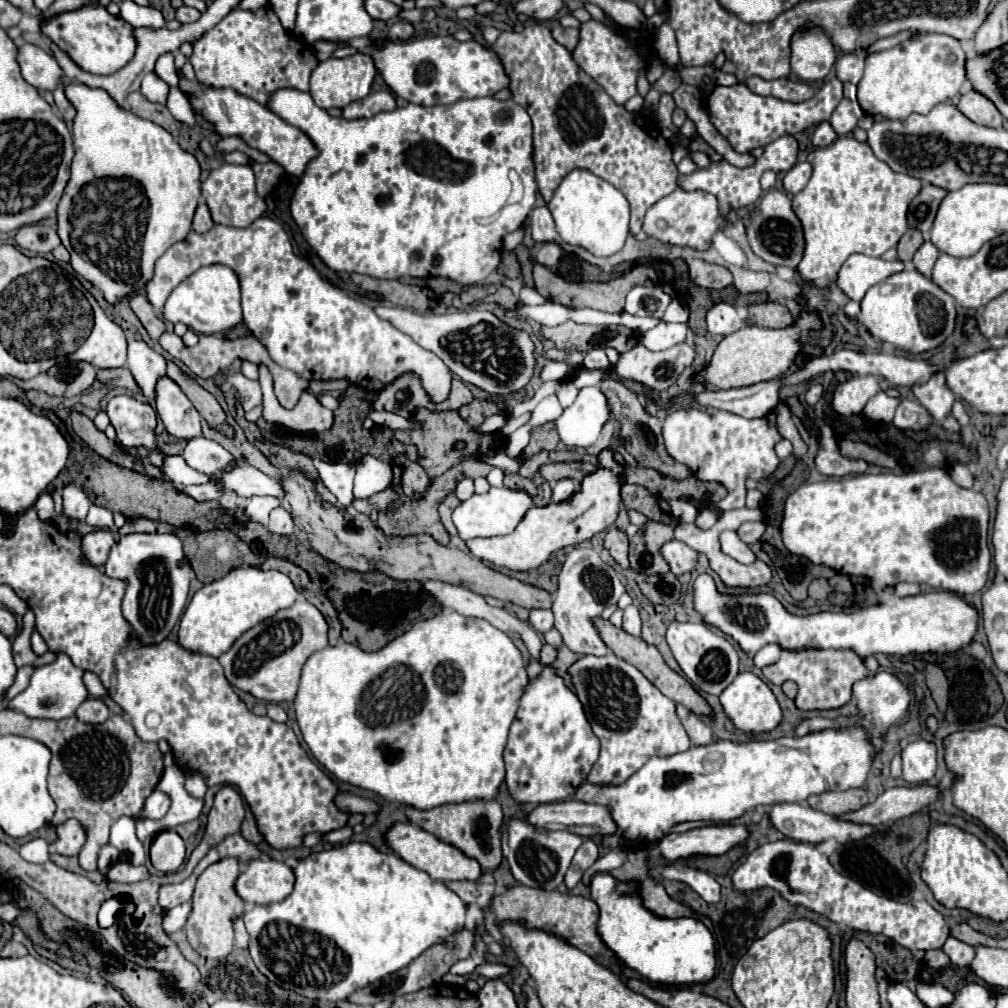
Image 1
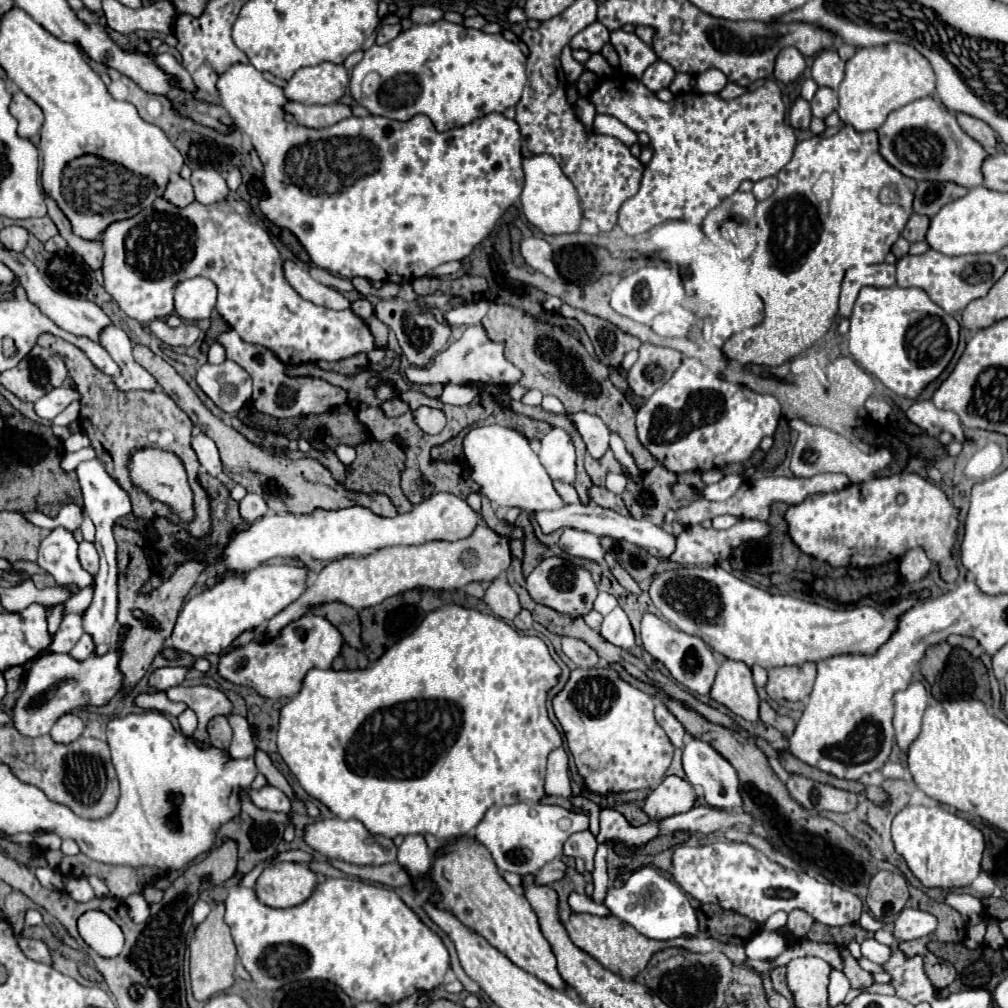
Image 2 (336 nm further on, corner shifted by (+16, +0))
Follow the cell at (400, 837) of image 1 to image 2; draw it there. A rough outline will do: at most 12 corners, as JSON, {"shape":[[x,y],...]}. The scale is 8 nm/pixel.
{"shape":[[320,819],[306,843],[356,865],[396,861],[396,845],[364,823]]}

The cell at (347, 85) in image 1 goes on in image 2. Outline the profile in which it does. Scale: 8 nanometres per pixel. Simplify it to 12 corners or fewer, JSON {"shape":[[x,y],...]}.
{"shape":[[344,65],[300,69],[284,87],[290,101],[336,103],[348,87]]}

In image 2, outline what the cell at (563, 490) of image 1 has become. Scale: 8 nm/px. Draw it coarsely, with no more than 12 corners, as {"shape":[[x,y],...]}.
{"shape":[[566,527],[558,545],[568,555],[604,561],[600,537]]}

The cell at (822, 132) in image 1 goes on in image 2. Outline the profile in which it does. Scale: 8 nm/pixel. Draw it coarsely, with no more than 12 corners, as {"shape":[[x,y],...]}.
{"shape":[[798,97],[790,109],[790,125],[806,131],[810,127],[808,101]]}

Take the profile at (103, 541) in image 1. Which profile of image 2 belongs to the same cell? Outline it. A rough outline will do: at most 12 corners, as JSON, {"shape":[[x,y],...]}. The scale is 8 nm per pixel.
{"shape":[[82,541],[78,559],[84,571],[96,575],[98,553],[94,543]]}

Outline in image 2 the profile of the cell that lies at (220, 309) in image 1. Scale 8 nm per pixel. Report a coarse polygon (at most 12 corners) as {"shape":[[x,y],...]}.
{"shape":[[206,277],[176,285],[180,319],[198,323],[212,317],[216,285]]}

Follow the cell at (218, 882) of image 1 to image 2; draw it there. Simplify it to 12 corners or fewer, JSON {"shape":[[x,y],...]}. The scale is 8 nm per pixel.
{"shape":[[224,903],[196,927],[190,979],[198,1001],[234,985]]}

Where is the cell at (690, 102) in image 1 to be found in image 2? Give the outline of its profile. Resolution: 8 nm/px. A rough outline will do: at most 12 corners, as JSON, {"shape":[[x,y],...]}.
{"shape":[[656,61],[646,69],[642,83],[650,91],[666,89],[676,71]]}

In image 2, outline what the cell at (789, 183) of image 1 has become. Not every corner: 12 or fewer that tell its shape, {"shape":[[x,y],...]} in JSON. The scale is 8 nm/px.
{"shape":[[776,177],[754,183],[752,193],[758,201],[770,197],[778,187]]}

